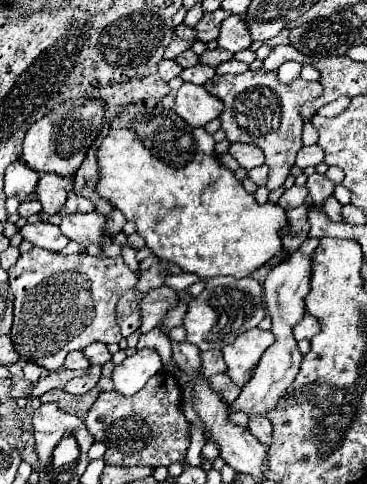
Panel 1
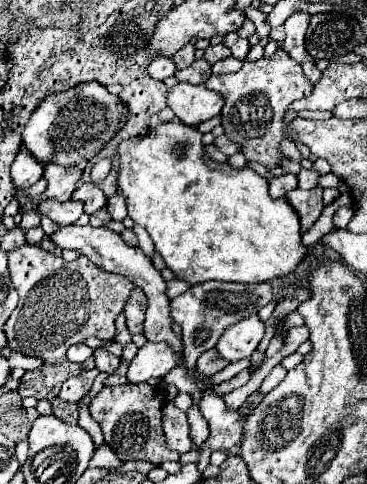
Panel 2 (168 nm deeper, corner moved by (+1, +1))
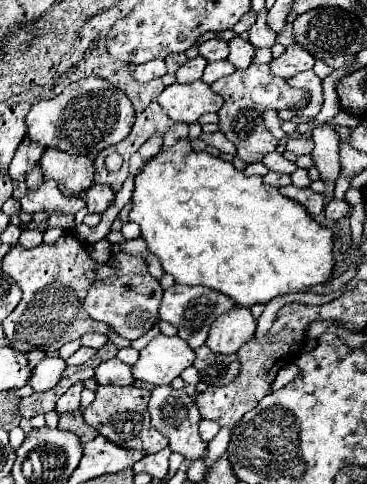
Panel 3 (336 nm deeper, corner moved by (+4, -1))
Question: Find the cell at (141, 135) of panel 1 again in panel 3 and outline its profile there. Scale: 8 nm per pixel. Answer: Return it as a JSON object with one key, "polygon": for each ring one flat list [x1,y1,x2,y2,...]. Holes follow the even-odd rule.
{"polygon":[[188,138,180,139,175,149,167,149,161,151,159,155,155,155,153,159,149,159,141,173,135,177,135,189,133,189,133,207,129,213,129,221,137,223,141,227,141,237,147,241,151,253,155,257,159,257,165,273,175,277,175,283,179,285,205,285,211,287,215,291,221,291,225,295,229,295,237,305,241,307,251,307,255,303,267,303,273,297,279,295,287,295,287,293,295,293,295,291,305,291,311,285,319,285,319,283,327,283,333,271,333,233,327,227,321,227,319,223,315,223,303,205,295,203,293,199,287,199,279,193,279,189,263,185,261,177,247,177,245,173,237,171,233,163,222,160,220,157,214,157,205,152,197,153,190,146]]}

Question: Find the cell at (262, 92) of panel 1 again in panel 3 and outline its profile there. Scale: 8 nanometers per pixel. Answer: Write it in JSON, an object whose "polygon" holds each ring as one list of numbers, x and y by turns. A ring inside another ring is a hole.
{"polygon":[[251,63,247,69,237,69,231,77,211,83,211,89,225,99,223,107,219,109,219,131,237,147,237,157,245,163,261,161,267,153,275,151,279,143,263,123,263,113,267,109,291,109,309,103,303,89,295,89,285,79,275,77,269,65]]}

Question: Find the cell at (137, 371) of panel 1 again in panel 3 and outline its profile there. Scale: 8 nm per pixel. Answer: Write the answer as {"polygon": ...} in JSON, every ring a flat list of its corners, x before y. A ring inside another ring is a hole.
{"polygon":[[159,335,139,353,139,361,131,367,133,377,153,385,171,385,195,359,195,353,183,339]]}

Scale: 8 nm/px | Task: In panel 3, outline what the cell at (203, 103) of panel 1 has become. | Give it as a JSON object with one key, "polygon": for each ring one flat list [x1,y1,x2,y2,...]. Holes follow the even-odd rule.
{"polygon":[[203,81,179,85,173,83,165,87,159,95,161,107,177,123,195,123,205,113,215,113,223,105,223,97,213,93]]}

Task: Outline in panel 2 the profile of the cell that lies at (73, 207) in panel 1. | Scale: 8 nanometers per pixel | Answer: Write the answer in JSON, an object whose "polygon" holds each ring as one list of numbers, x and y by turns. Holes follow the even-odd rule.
{"polygon":[[84,183,82,187,78,187,78,189,74,191,72,199,82,201,82,203,84,203,84,211,86,211,88,215,92,215,94,211,98,211,98,209,102,209,102,207,106,205,104,191,102,191,98,185,94,185,94,183]]}

